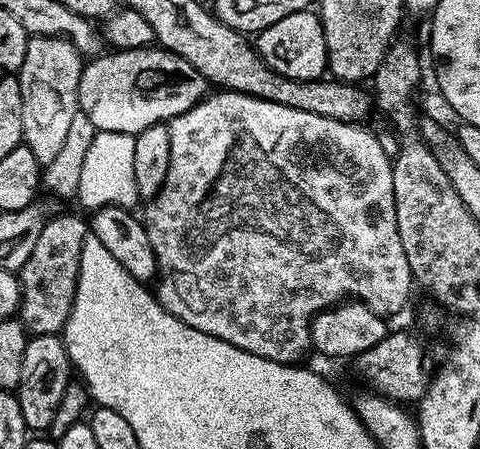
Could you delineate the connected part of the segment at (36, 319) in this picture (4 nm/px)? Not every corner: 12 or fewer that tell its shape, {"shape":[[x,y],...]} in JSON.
{"shape":[[52,217],[19,271],[30,334],[64,330],[87,221]]}

